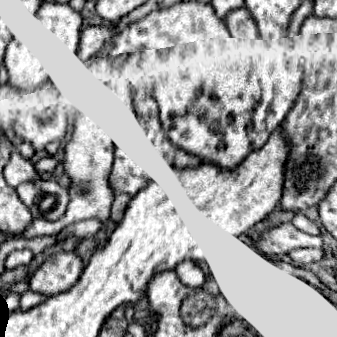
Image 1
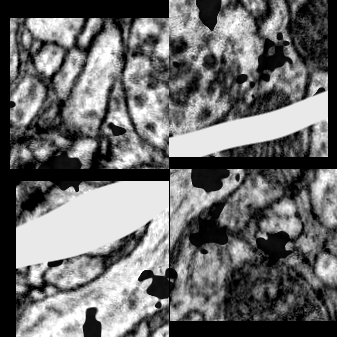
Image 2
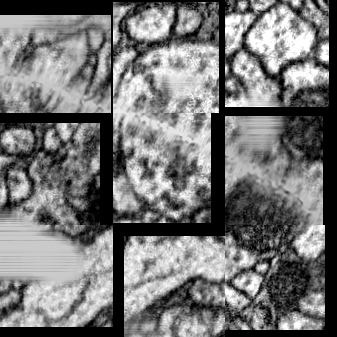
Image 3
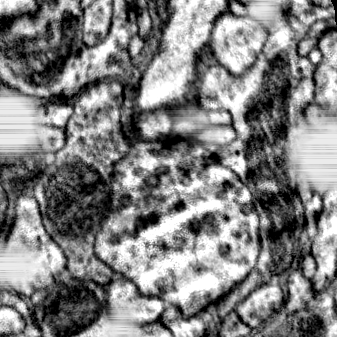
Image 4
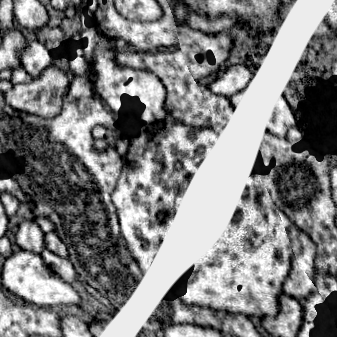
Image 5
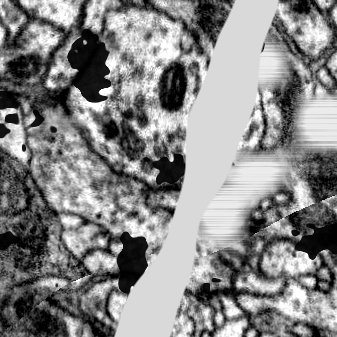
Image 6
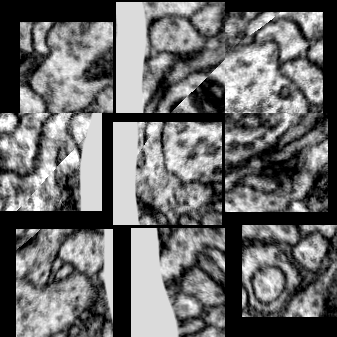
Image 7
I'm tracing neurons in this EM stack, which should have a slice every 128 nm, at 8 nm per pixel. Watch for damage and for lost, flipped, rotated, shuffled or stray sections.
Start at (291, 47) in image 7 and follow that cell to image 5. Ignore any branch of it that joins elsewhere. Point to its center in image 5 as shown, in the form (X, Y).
(285, 326)

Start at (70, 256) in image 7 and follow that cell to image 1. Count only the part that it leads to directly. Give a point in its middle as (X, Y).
(61, 273)

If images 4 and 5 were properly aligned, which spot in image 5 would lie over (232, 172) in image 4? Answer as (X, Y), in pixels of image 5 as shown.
(120, 197)

